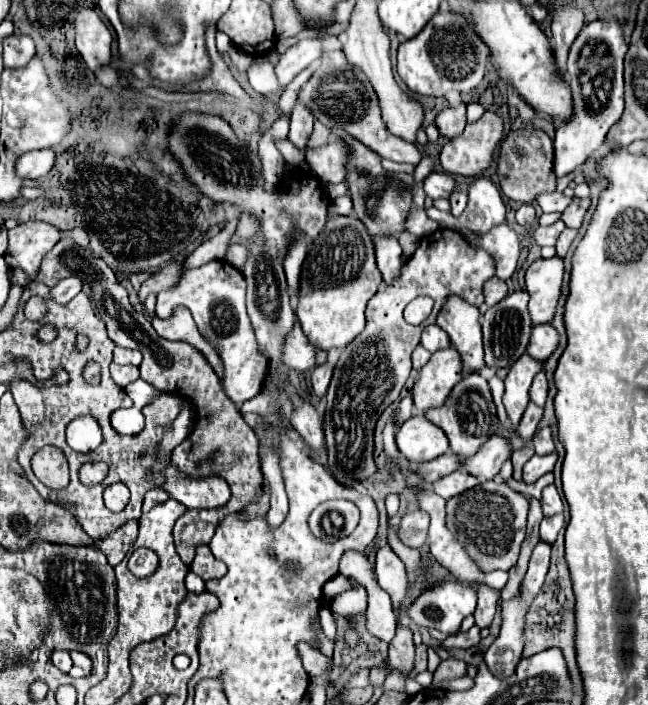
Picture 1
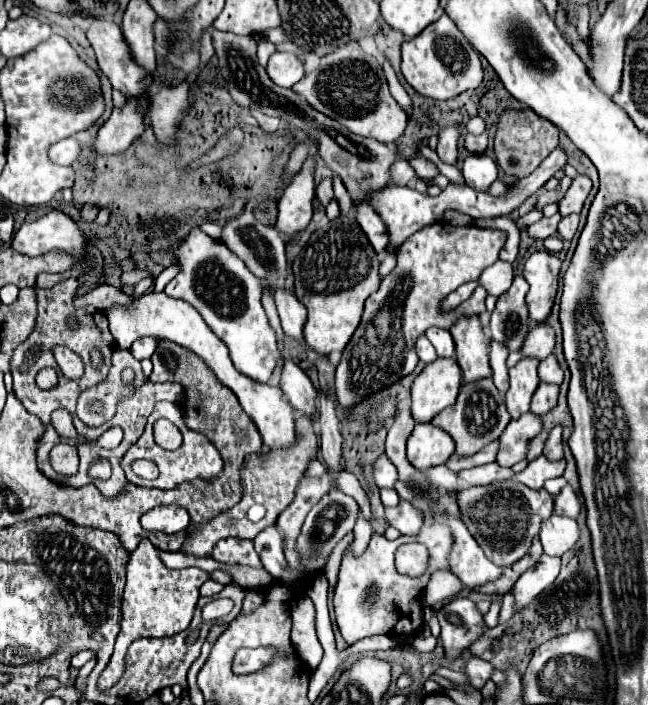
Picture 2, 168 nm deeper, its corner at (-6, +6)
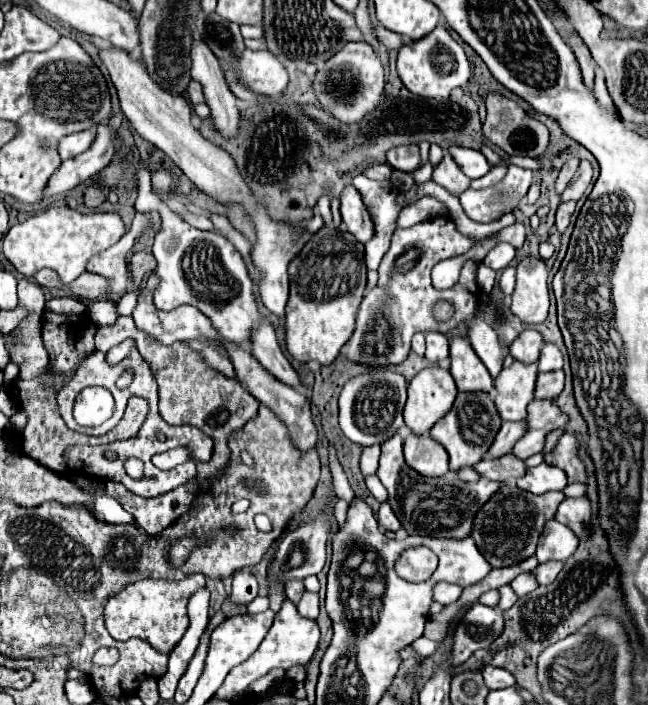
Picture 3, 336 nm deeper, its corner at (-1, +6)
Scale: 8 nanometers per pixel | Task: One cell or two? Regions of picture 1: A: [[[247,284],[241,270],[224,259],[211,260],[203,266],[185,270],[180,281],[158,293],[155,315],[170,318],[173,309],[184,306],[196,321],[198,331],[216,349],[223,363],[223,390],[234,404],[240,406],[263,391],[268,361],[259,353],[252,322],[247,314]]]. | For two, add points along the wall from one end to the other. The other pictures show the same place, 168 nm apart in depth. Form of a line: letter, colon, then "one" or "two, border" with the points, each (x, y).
A: one

